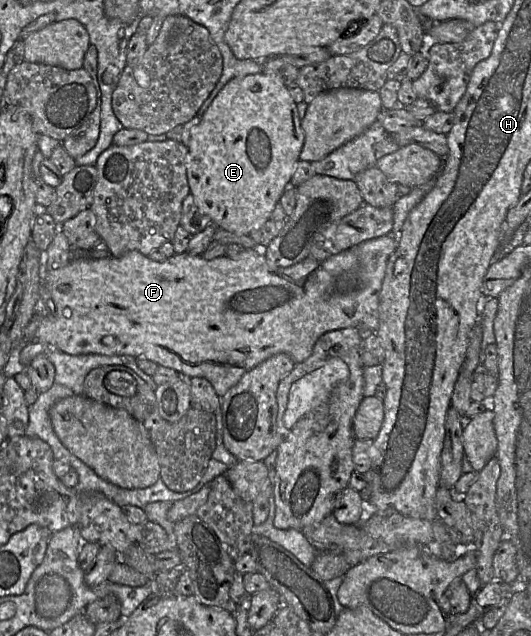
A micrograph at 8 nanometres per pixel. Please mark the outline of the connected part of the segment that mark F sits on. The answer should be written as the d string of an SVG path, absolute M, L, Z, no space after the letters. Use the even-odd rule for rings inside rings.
M392 233L366 240L354 245L323 261L306 257L301 262L290 267L271 267L260 249L244 248L237 257L220 256L211 260L204 259L201 255L190 255L187 252L174 254L165 261L154 261L148 256L133 250L126 252L120 257L106 257L99 259L76 259L71 260L66 266L50 271L46 269L47 252L41 251L40 256L40 283L43 281L48 287L55 304L53 314L42 316L41 323L36 331L35 340L56 348L70 355L100 354L107 356L129 355L135 358L145 358L155 362L158 366L164 366L175 370L180 376L190 379L202 377L207 379L213 386L218 396L223 396L231 387L236 385L241 377L250 369L254 368L267 358L285 353L299 363L308 358L313 351L316 341L326 332L347 327L359 328L361 331L377 332L379 327L379 295L385 271L390 256L398 246L399 237L395 238ZM347 276L356 276L357 286L346 292L337 290L337 280Z

